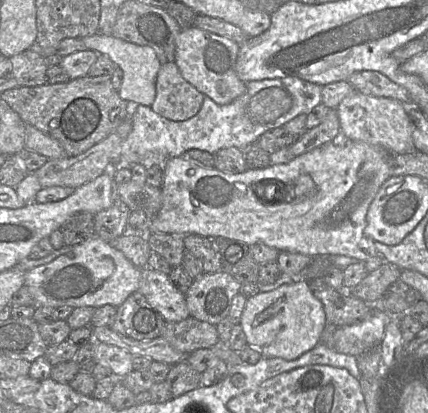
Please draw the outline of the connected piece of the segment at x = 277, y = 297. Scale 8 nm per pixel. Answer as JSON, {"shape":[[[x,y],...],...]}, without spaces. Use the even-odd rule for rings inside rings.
{"shape":[[[300,277],[294,283],[248,297],[240,324],[248,345],[259,349],[263,357],[294,360],[321,342],[326,315],[307,280]]]}

